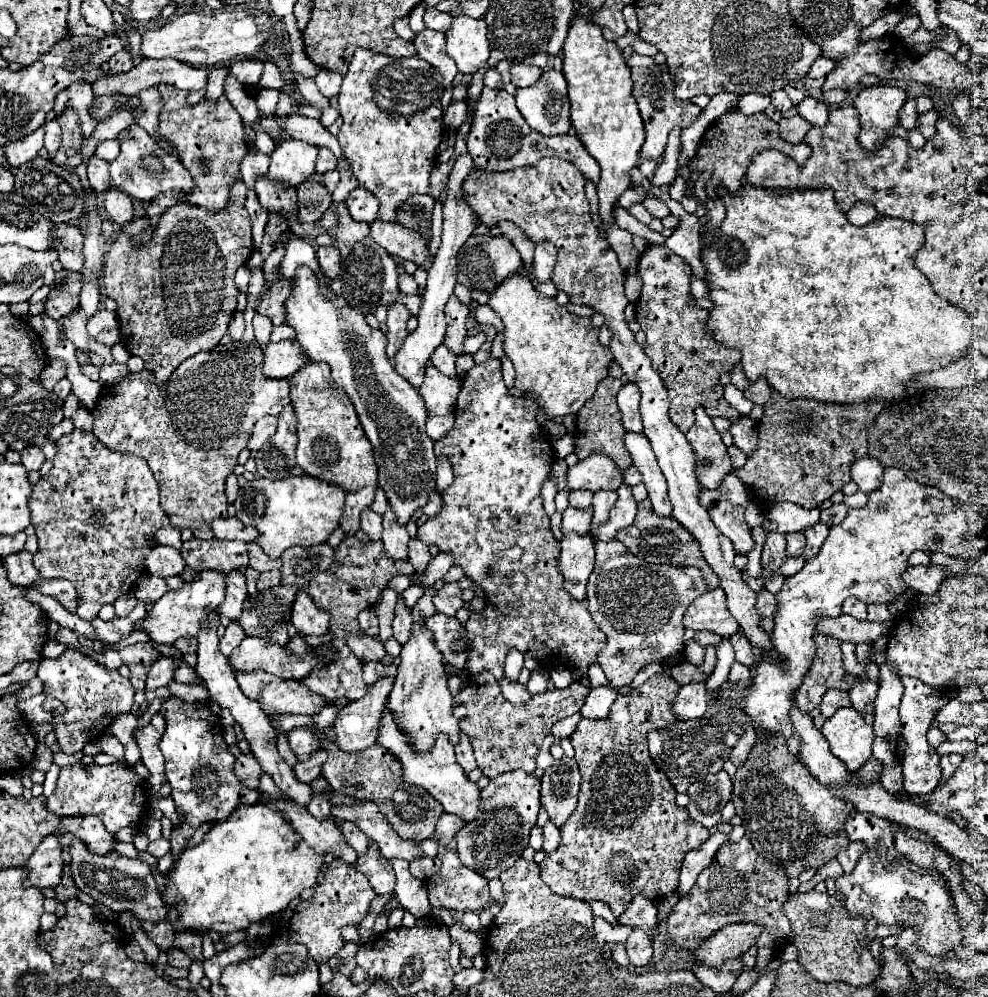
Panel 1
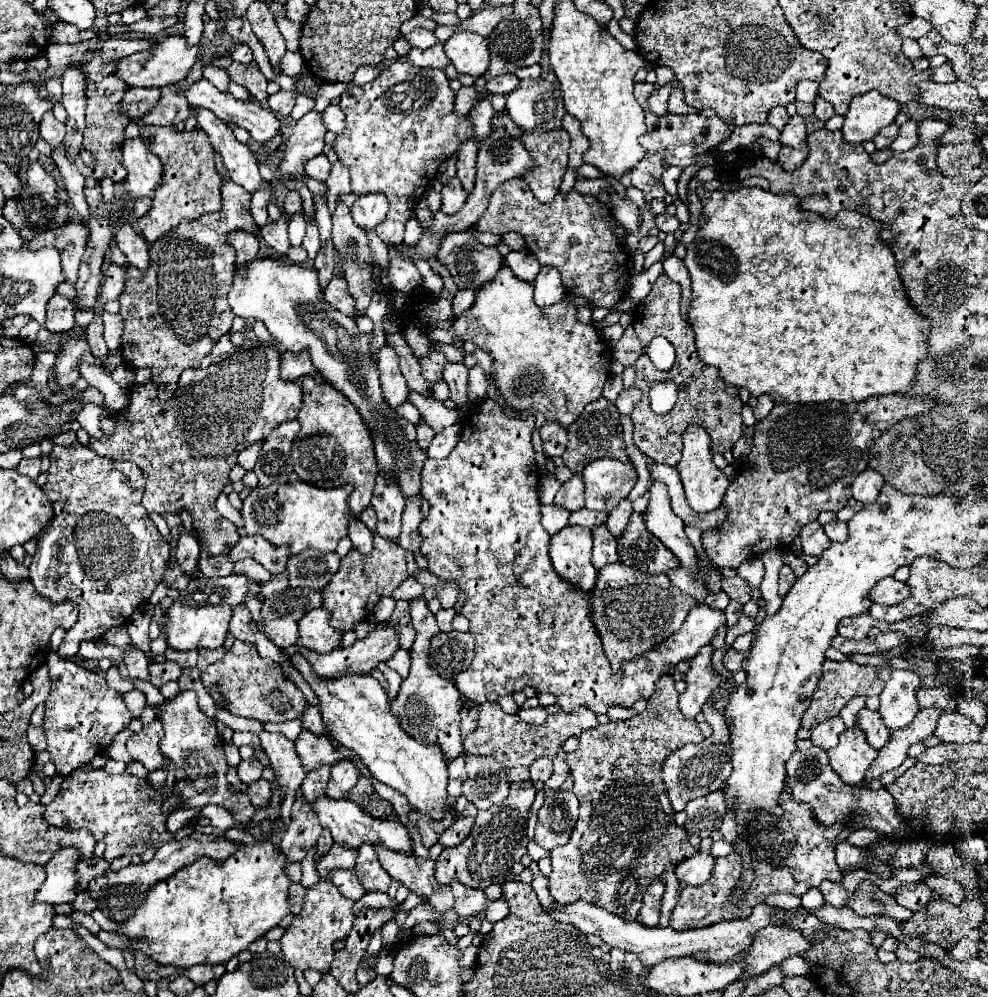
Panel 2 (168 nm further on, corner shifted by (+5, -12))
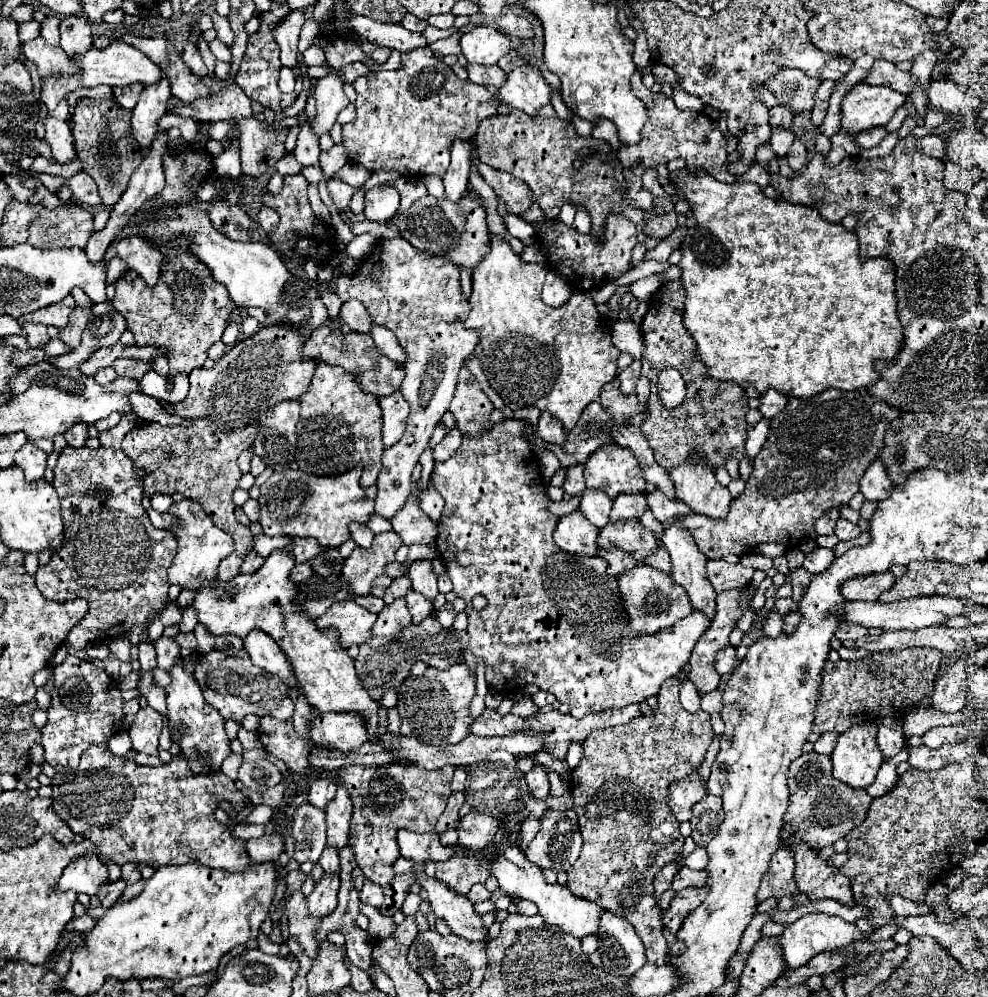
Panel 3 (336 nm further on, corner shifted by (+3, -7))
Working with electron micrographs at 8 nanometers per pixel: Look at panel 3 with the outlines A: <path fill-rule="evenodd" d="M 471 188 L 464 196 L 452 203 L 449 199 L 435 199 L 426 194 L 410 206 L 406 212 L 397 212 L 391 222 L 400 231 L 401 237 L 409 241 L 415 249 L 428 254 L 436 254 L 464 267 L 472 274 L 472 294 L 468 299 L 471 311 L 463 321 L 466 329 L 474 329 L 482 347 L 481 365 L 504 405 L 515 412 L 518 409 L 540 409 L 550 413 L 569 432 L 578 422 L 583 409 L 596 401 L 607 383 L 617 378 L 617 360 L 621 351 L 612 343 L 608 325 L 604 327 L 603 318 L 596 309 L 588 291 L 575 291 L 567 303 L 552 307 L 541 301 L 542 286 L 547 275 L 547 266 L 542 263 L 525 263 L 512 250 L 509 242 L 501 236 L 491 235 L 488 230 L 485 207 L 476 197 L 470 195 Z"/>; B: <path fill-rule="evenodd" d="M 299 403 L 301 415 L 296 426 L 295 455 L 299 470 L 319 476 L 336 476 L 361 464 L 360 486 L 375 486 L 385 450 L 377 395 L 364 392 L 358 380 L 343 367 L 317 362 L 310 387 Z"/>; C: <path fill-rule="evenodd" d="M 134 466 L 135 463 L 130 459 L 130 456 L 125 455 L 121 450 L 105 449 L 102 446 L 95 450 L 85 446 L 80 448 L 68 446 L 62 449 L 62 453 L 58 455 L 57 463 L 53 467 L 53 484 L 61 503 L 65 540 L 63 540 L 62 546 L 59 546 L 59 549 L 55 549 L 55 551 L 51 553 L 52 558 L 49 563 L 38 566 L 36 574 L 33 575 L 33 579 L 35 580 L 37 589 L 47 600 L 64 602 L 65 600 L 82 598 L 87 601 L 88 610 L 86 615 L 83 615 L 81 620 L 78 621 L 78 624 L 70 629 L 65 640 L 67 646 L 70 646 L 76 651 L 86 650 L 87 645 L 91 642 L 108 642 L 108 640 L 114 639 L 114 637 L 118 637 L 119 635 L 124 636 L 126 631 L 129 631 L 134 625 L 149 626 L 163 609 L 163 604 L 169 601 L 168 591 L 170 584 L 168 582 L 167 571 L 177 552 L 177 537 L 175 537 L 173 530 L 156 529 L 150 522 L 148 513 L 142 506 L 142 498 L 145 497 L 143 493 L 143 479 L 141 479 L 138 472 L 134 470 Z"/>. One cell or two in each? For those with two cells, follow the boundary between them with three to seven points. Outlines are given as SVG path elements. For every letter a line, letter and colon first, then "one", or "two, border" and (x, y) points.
A: two, border (491, 235), (489, 251), (472, 272)
B: one
C: one

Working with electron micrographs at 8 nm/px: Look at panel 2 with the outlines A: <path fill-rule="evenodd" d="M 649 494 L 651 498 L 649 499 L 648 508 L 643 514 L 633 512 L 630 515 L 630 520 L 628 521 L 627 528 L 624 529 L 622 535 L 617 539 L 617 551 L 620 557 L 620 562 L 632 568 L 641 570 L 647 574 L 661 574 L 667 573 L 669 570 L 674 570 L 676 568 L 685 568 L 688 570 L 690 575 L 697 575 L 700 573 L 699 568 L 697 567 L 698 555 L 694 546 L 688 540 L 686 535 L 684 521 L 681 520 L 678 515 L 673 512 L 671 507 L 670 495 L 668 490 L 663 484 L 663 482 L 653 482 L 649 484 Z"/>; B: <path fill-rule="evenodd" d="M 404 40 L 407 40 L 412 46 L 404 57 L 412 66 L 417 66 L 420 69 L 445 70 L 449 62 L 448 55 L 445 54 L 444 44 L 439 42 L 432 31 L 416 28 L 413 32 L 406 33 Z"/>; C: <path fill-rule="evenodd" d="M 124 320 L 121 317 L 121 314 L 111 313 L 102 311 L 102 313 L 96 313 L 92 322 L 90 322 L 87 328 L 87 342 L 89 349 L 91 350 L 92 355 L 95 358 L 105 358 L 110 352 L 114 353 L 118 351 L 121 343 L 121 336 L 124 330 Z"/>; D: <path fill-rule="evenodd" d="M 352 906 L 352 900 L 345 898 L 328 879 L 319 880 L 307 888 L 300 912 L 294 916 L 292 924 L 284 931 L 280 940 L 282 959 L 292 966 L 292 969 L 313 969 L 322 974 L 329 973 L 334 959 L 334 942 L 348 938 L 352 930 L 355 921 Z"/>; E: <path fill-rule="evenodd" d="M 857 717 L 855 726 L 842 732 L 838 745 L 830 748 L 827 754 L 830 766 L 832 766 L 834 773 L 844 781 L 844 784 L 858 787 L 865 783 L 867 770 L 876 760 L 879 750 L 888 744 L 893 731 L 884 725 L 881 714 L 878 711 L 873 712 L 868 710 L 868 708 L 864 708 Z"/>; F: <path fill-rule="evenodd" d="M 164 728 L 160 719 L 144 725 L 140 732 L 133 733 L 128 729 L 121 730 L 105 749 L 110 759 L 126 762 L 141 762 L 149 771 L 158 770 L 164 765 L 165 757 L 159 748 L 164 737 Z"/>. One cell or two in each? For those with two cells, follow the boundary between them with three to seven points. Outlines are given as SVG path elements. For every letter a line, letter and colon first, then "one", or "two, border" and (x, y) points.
A: two, border (643, 514), (645, 527), (675, 557), (679, 566)
B: two, border (438, 40), (425, 49), (412, 47)
C: two, border (101, 313), (102, 335), (109, 352)
D: one
E: two, border (855, 726), (864, 733), (866, 740), (878, 751)
F: two, border (133, 733), (125, 741), (127, 752), (133, 759)

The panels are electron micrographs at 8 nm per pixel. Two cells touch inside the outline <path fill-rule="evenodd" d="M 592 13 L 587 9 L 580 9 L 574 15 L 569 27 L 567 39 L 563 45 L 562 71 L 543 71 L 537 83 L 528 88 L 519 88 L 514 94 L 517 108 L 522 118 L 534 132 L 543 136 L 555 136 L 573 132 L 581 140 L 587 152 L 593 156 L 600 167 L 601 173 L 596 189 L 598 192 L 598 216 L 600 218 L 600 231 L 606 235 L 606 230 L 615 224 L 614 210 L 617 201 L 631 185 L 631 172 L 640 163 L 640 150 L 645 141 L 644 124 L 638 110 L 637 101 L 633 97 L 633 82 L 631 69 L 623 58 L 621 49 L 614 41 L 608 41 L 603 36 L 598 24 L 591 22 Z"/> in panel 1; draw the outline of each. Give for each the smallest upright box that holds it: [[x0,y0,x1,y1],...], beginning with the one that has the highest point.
[[562,9,646,235],[514,70,573,136]]

